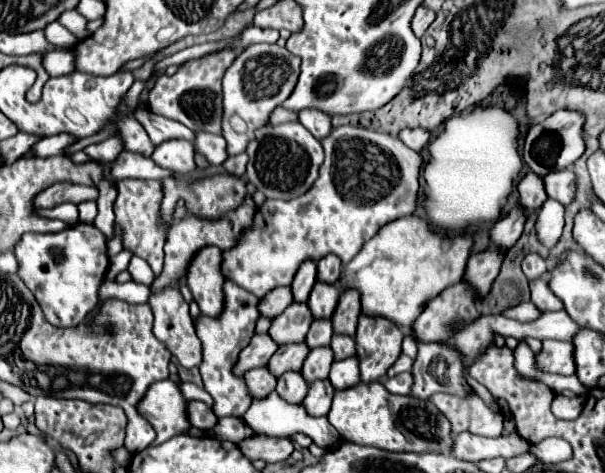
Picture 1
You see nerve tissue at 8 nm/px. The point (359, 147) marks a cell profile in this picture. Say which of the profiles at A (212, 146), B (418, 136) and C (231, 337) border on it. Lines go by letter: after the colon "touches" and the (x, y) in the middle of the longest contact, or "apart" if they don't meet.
A: apart
B: touches (407, 145)
C: touches (244, 288)

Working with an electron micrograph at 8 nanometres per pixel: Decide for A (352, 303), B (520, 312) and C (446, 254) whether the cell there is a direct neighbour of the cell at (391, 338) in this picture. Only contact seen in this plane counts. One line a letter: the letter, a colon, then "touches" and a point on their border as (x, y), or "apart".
A: touches (357, 324)
B: apart
C: touches (386, 318)

